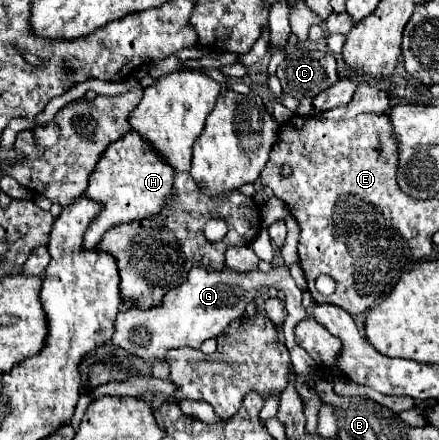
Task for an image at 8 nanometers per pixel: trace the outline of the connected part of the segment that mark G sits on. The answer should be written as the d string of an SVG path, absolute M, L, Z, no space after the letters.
M192 267L188 271L188 279L176 287L170 289L164 297L162 305L150 307L150 309L128 309L120 311L116 319L116 333L112 337L112 343L116 347L122 347L130 353L138 353L142 359L154 361L166 357L166 351L174 347L194 347L200 349L200 345L210 339L218 337L234 319L240 319L246 311L246 305L252 303L258 297L258 291L262 287L274 287L284 293L286 297L287 317L283 324L284 343L289 351L293 368L298 375L310 375L316 369L312 358L295 341L294 325L303 319L302 316L302 291L296 287L294 279L290 277L286 267L274 267L270 271L252 269L246 273L222 269L212 271L204 267Z

